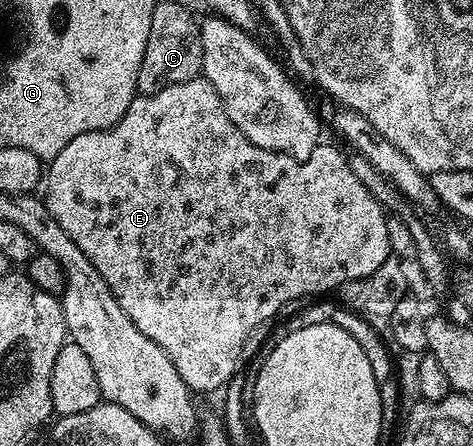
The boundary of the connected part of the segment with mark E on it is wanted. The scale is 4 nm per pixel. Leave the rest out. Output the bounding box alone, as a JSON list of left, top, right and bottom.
[43,77,391,393]

